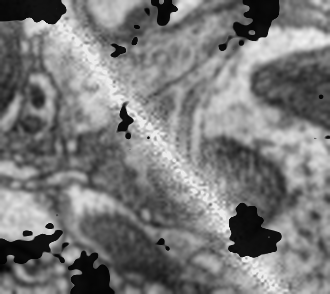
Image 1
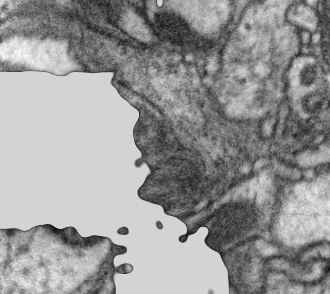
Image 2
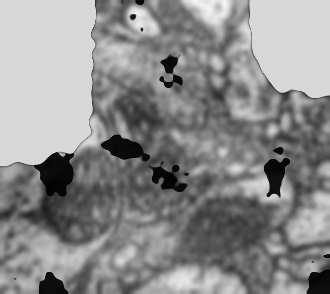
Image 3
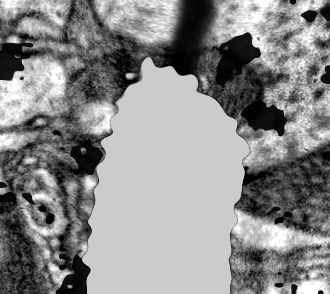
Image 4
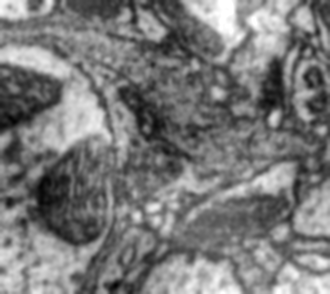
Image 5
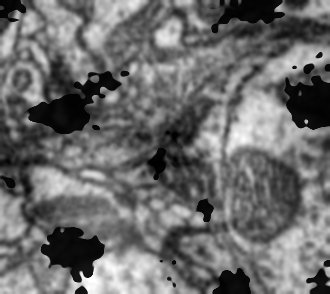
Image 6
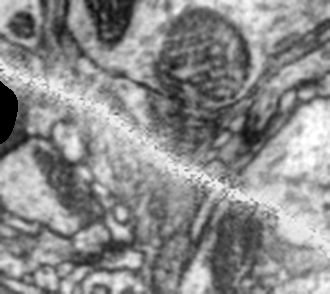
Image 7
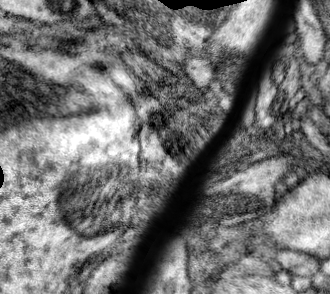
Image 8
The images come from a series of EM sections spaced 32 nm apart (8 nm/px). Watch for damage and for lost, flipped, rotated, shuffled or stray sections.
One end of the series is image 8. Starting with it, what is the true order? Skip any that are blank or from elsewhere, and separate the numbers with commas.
8, 7, 6, 5, 4, 3, 2, 1

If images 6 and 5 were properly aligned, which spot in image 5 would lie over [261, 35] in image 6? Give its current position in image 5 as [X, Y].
[67, 36]

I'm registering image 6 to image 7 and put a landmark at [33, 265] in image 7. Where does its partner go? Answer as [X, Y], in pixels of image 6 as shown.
[44, 7]

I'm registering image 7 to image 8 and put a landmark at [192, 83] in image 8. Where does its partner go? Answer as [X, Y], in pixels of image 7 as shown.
[86, 143]

